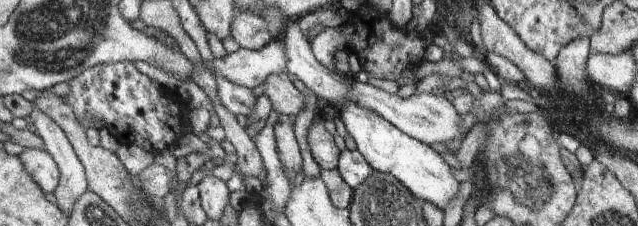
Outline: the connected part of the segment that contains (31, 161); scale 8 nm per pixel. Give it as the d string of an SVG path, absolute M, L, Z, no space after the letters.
M26 148L18 157L24 164L25 171L29 172L44 193L54 191L60 173L53 157L46 150Z

